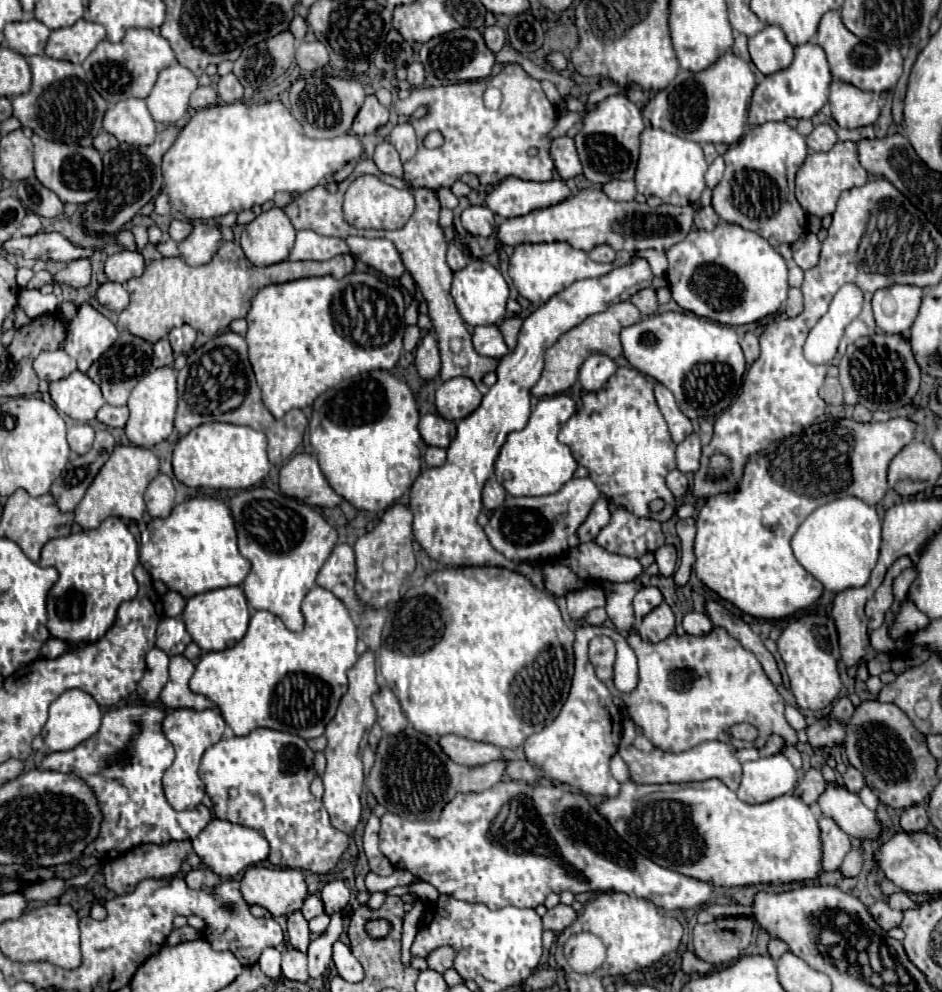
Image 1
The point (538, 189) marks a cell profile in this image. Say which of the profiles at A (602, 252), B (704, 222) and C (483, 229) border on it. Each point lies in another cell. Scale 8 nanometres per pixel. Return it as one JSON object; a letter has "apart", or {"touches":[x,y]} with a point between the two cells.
{"A":"apart","B":"apart","C":{"touches":[490,208]}}

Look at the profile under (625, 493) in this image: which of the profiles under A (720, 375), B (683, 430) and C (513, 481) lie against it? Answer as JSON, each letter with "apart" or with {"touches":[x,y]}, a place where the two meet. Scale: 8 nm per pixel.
{"A":{"touches":[642,373]},"B":{"touches":[662,415]},"C":{"touches":[565,443]}}

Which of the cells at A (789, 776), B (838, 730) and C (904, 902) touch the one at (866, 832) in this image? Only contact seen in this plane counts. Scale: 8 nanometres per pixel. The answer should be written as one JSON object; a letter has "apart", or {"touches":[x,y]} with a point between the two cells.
{"A":"apart","B":"apart","C":"apart"}

